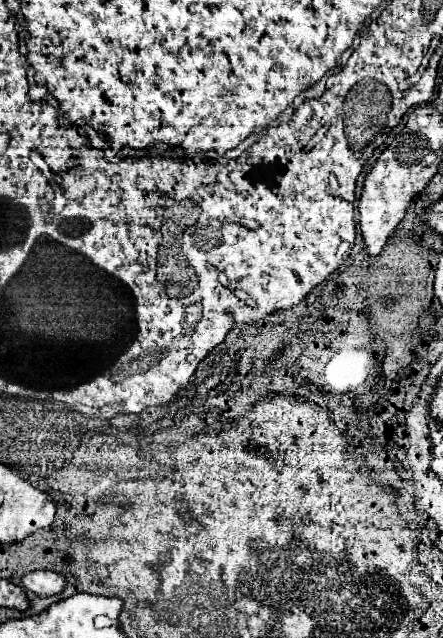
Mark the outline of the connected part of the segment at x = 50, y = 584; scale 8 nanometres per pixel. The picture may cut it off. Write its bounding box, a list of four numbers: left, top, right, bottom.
[22,570,66,596]

